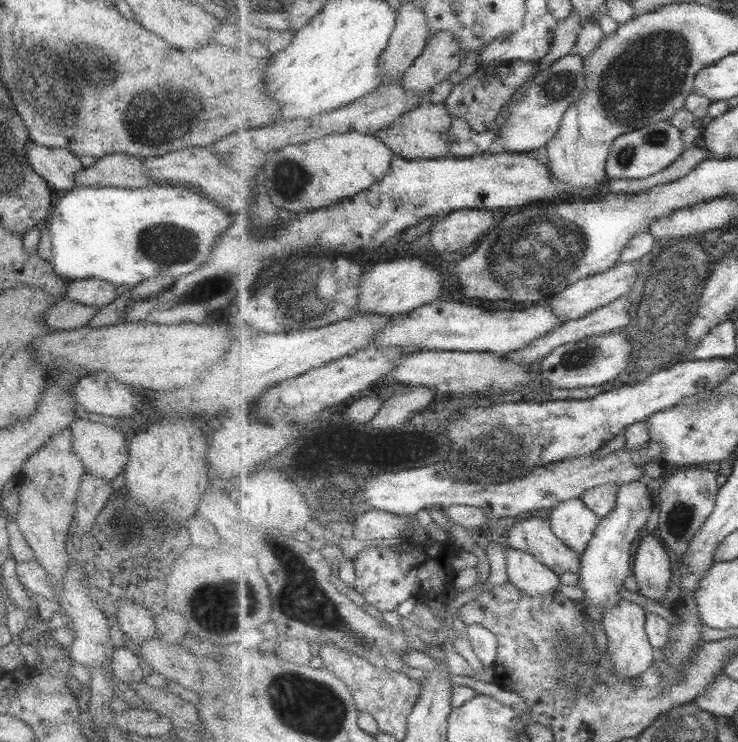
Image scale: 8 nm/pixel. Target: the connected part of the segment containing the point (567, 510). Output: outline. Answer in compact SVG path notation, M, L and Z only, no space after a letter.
M574 498L573 500L558 504L551 510L549 519L553 532L556 533L561 540L564 540L565 544L581 555L587 550L589 543L596 535L596 528L602 521L600 516L597 516L597 513L593 512L593 509L584 503L582 498Z

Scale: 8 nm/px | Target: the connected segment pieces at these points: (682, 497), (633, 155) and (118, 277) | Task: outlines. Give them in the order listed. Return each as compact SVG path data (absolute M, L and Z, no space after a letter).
M681 470L668 477L662 477L663 484L659 488L660 512L656 533L675 554L679 556L679 568L684 565L682 558L689 548L692 538L699 532L700 526L708 520L716 505L720 492L717 474L711 470Z
M670 120L649 123L639 130L620 136L607 161L609 180L644 179L671 167L687 149L682 132Z
M165 184L165 186L151 186L151 188L125 188L125 187L101 187L101 188L85 188L77 187L69 189L63 196L57 199L55 206L52 206L50 211L51 219L49 219L49 232L51 237L51 256L48 262L53 268L55 274L61 278L68 278L69 280L86 279L86 278L100 278L114 284L119 290L128 287L133 288L134 284L153 278L154 276L183 276L189 272L197 270L203 264L209 255L212 253L215 240L219 240L219 234L224 234L235 220L231 220L233 216L229 216L225 210L218 204L213 204L209 200L205 200L205 196L199 196L195 192L191 192L189 188L185 190L185 186L173 186L173 184Z

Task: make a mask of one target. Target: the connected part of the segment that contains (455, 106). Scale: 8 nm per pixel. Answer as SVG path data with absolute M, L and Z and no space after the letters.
M523 59L510 60L498 64L497 68L479 67L463 81L454 85L454 89L447 98L445 104L448 106L452 118L465 118L469 126L476 132L485 132L491 129L499 111L509 102L511 96L529 80L534 78L539 70L537 63Z

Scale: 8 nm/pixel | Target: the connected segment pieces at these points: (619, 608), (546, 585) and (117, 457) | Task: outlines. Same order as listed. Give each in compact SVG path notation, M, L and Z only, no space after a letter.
M627 600L621 601L615 608L603 614L602 624L607 634L607 651L614 664L613 673L624 680L639 678L657 661L658 650L650 643L646 631L647 619L648 613L639 604Z
M509 548L505 552L506 574L527 596L549 596L557 592L558 573L528 552Z
M75 418L68 430L72 437L72 450L79 457L88 478L99 477L112 480L124 470L128 461L123 434L115 428L107 428L101 423L93 422L89 418Z

